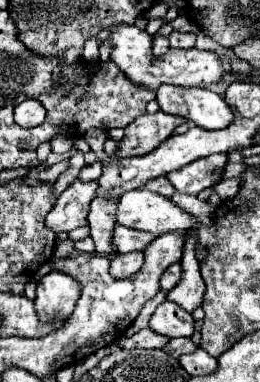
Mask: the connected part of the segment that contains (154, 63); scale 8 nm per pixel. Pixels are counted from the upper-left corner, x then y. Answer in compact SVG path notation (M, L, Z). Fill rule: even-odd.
M135 24L113 26L109 40L115 44L111 60L121 68L121 72L133 84L139 84L141 88L147 88L147 90L157 90L161 84L173 84L173 86L183 86L183 88L207 88L211 84L217 84L225 72L215 52L203 52L197 48L191 48L191 50L171 48L167 54L155 58L151 50L153 38L145 30L137 28Z

